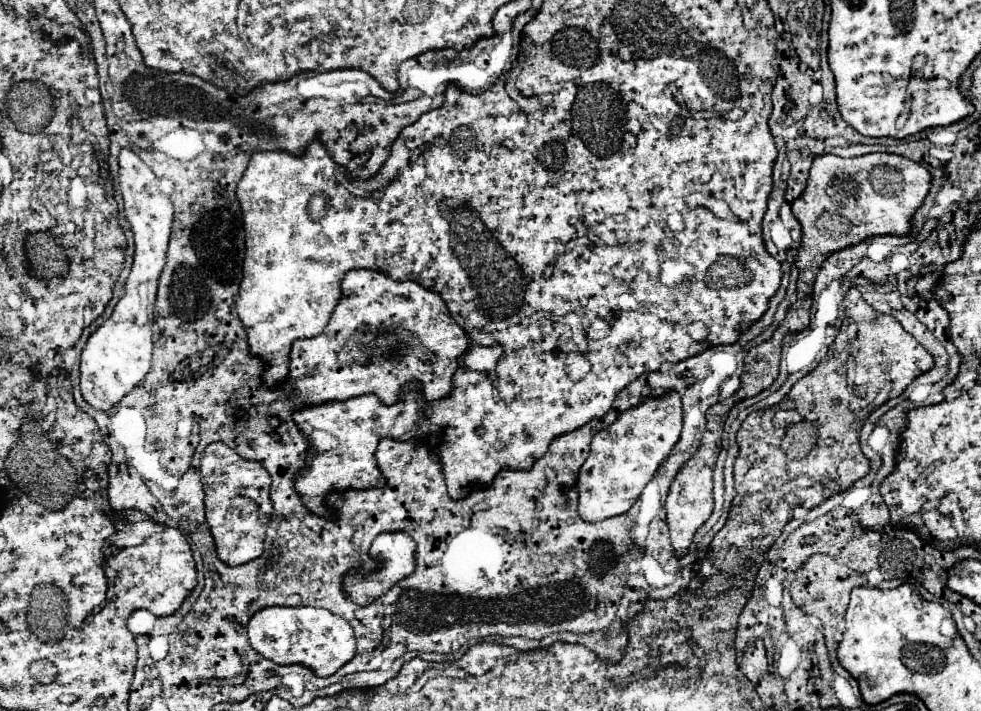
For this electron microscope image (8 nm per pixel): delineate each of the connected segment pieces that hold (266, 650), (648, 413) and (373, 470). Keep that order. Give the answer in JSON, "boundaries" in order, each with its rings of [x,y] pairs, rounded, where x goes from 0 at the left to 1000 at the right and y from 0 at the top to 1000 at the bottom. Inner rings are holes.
{"boundaries":[[[[275,852],[261,861],[253,875],[253,897],[257,911],[287,937],[308,934],[316,940],[324,954],[338,951],[353,931],[363,923],[363,897],[357,878],[330,855],[306,852],[306,855],[290,855]],[[300,906],[300,909],[298,909]],[[310,928],[310,931],[308,931]]],[[[691,551],[673,560],[661,560],[648,574],[640,574],[626,596],[612,605],[603,616],[601,641],[591,658],[589,669],[589,720],[597,734],[612,734],[616,729],[640,720],[656,684],[665,675],[671,655],[683,641],[695,608],[695,563]]],[[[371,554],[355,563],[340,563],[330,565],[322,571],[308,571],[306,577],[300,577],[298,588],[304,599],[304,605],[310,613],[316,613],[322,602],[336,608],[343,613],[345,627],[336,636],[330,636],[326,641],[318,641],[316,655],[310,655],[302,672],[300,686],[304,698],[308,700],[308,709],[322,726],[328,726],[332,731],[343,731],[343,717],[334,712],[332,698],[338,692],[353,692],[353,689],[381,689],[391,684],[391,669],[383,653],[383,630],[389,616],[393,616],[393,608],[402,591],[410,579],[410,565],[404,568],[391,568],[383,554]]]]}

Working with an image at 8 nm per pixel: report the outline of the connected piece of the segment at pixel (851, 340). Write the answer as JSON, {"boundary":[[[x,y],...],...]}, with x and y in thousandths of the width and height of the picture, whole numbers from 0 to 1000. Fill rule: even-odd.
{"boundary":[[[866,405],[860,419],[860,450],[842,498],[842,509],[836,509],[826,526],[815,532],[799,565],[765,579],[750,610],[754,630],[748,650],[750,700],[738,737],[738,745],[750,745],[750,785],[758,785],[758,790],[779,790],[783,771],[805,734],[811,712],[832,714],[842,700],[864,689],[881,672],[887,661],[875,622],[881,591],[891,574],[917,557],[924,543],[948,520],[950,512],[952,504],[915,450],[893,439],[873,405]],[[815,594],[830,596],[836,622],[832,622],[818,647],[805,647],[795,633],[795,622],[801,605]]]}

